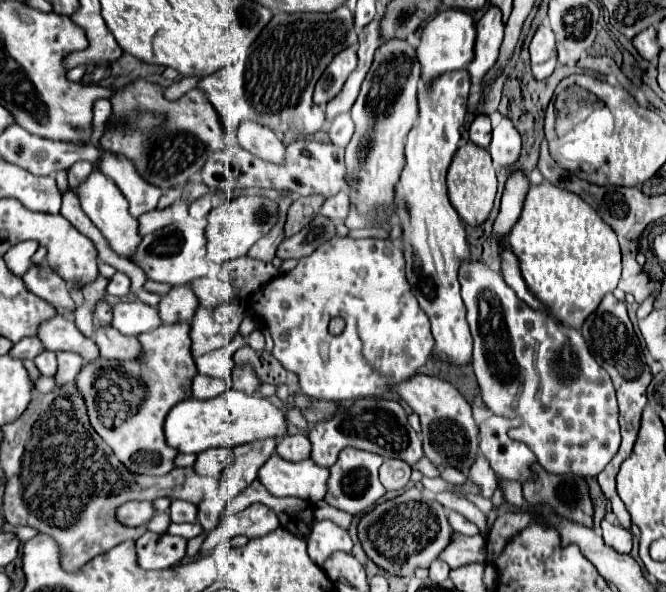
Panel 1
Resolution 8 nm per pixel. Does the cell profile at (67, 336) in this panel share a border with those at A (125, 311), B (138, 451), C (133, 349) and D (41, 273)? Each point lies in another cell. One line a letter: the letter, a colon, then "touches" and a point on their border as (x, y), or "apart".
A: apart
B: touches (92, 362)
C: touches (97, 346)
D: touches (63, 315)

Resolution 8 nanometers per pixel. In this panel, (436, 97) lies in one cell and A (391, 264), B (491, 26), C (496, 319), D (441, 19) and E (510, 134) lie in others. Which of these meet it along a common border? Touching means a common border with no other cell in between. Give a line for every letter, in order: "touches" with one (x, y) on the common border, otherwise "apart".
A: touches (416, 298)
B: touches (468, 76)
C: touches (465, 308)
D: touches (441, 75)
E: apart

